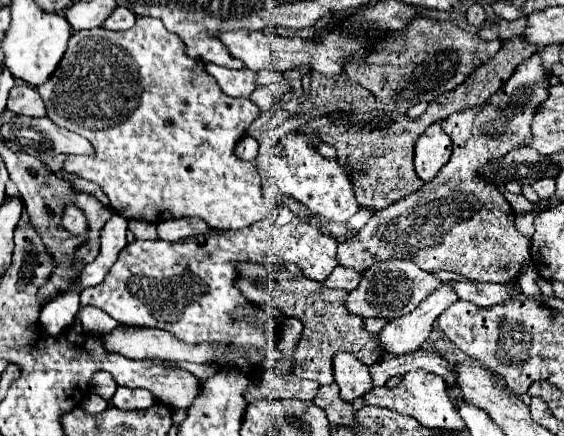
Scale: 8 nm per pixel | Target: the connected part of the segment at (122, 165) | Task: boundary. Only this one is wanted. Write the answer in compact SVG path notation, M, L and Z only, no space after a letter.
M137 16L135 25L129 31L107 31L103 27L99 29L91 29L91 31L75 31L69 39L67 51L59 63L59 69L55 69L55 73L43 83L39 85L39 95L43 97L45 105L47 105L47 117L59 125L65 127L69 131L79 133L81 137L85 137L95 153L91 157L87 155L67 155L63 169L67 169L67 173L75 173L95 185L99 185L103 189L103 193L109 199L109 205L125 219L137 219L137 221L151 221L151 223L159 223L159 221L169 221L169 219L183 219L183 217L199 217L203 219L207 225L211 227L219 227L219 229L241 229L247 227L263 217L269 215L269 211L275 207L275 201L263 195L263 187L261 187L261 177L257 173L257 163L255 161L243 161L235 155L235 145L241 141L243 133L247 131L247 127L259 117L259 105L253 103L251 99L243 99L243 97L229 97L225 95L215 77L207 73L207 61L203 59L195 59L195 57L187 57L187 51L181 45L183 41L179 41L179 37L175 37L175 33L167 31L165 25L161 21L155 21L153 17Z

